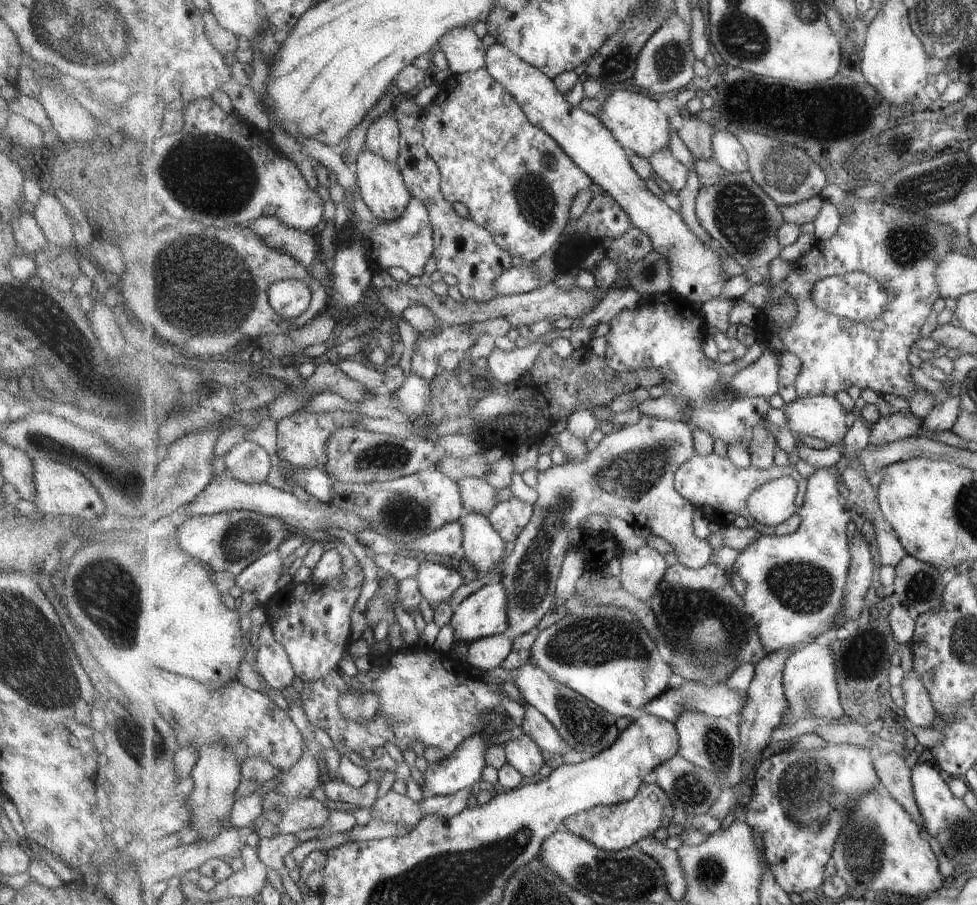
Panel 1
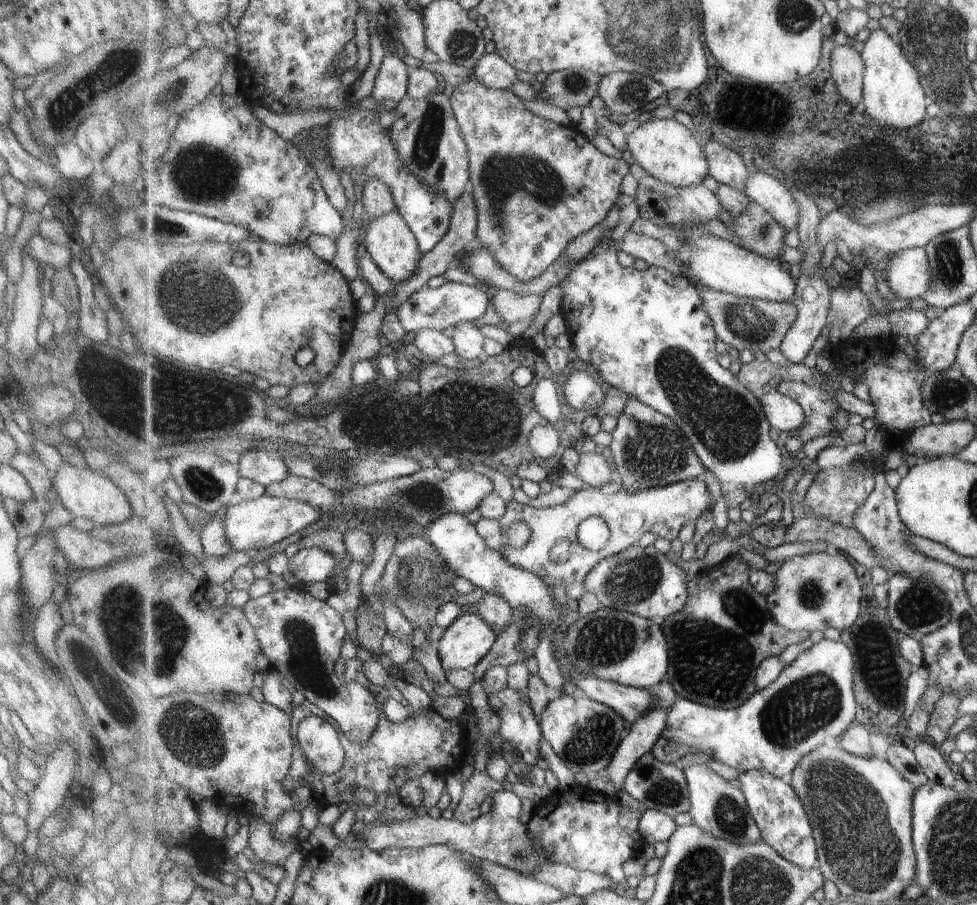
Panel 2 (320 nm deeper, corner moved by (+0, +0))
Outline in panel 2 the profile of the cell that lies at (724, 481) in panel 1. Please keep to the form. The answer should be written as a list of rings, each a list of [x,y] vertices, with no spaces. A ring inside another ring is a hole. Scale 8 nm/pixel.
[[[695,479],[634,493],[625,489],[610,491],[585,486],[577,490],[568,501],[546,509],[531,508],[511,500],[506,504],[506,513],[499,520],[501,526],[506,532],[510,524],[525,521],[532,530],[532,535],[526,547],[516,549],[507,544],[501,552],[510,564],[536,574],[551,588],[559,584],[564,585],[567,598],[578,601],[586,592],[584,582],[587,575],[605,557],[620,553],[639,542],[645,532],[651,532],[669,541],[675,540],[681,529],[688,522],[696,521],[711,503],[712,496],[705,483]],[[591,517],[606,520],[611,531],[608,545],[599,552],[585,548],[577,538],[579,525]]]

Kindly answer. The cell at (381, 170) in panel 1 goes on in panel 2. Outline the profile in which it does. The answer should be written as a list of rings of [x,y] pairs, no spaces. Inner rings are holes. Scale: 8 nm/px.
[[[397,208],[392,213],[377,218],[371,217],[367,221],[369,224],[366,224],[367,230],[363,242],[367,252],[373,257],[375,264],[378,264],[380,269],[395,284],[401,284],[409,280],[409,277],[416,273],[423,255],[412,228],[407,224],[407,221]]]

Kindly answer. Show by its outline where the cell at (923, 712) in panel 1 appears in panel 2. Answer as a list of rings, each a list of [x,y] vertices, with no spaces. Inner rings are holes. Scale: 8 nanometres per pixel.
[[[925,741],[914,748],[918,761],[931,781],[951,789],[957,779],[959,780],[959,776],[951,770],[949,762],[945,760],[945,754],[941,754],[931,745],[930,741]]]

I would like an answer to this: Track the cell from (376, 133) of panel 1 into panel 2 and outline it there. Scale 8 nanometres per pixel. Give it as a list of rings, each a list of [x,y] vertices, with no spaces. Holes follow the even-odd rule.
[[[372,179],[364,186],[362,204],[368,219],[377,218],[396,210],[391,189],[379,179]]]

